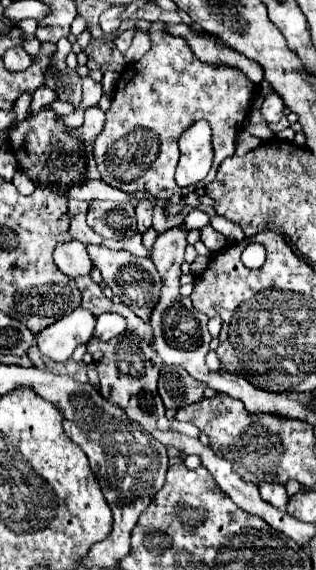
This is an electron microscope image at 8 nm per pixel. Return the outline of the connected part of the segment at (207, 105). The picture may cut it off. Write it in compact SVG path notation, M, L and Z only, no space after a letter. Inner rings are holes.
M162 21L152 23L150 39L152 39L150 51L138 63L130 63L130 69L124 69L120 75L118 87L112 95L112 105L106 111L106 125L94 143L94 159L96 159L98 171L102 175L102 181L106 181L108 185L118 187L126 193L148 191L158 201L168 201L174 193L190 193L198 187L206 187L208 183L212 183L220 163L226 157L234 155L234 139L244 129L242 125L246 123L246 119L250 115L248 99L252 99L252 95L256 93L256 83L252 83L236 67L210 65L210 63L200 61L194 55L194 51L190 49L190 45L186 43L186 39L164 33ZM200 119L208 121L208 125L212 129L214 163L212 163L212 169L206 175L206 179L200 181L200 185L182 189L182 187L178 187L178 183L174 179L174 171L176 171L178 157L180 157L176 141L178 141L182 131L186 131L188 127L192 127Z

